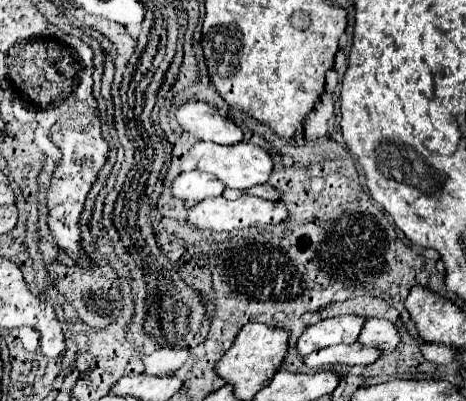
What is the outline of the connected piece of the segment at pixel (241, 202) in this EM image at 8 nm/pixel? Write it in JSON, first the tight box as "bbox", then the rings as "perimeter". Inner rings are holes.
{"bbox":[187,195,287,231],"perimeter":[[[241,195],[235,201],[227,201],[223,197],[211,197],[195,207],[189,209],[187,213],[187,223],[197,227],[197,229],[211,229],[211,231],[239,231],[239,229],[249,229],[249,227],[261,227],[269,223],[279,223],[287,217],[287,209],[277,203],[277,201],[265,201],[261,197],[249,197]]]}

